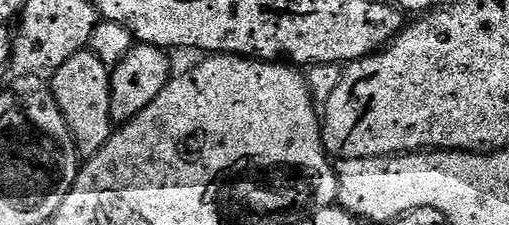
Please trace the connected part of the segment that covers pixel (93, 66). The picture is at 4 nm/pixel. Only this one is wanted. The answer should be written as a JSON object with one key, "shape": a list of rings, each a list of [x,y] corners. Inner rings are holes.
{"shape":[[[84,50],[73,54],[65,66],[55,71],[49,80],[49,91],[69,126],[79,148],[79,155],[90,158],[105,146],[113,131],[111,118],[111,73],[109,65],[96,52]]]}

